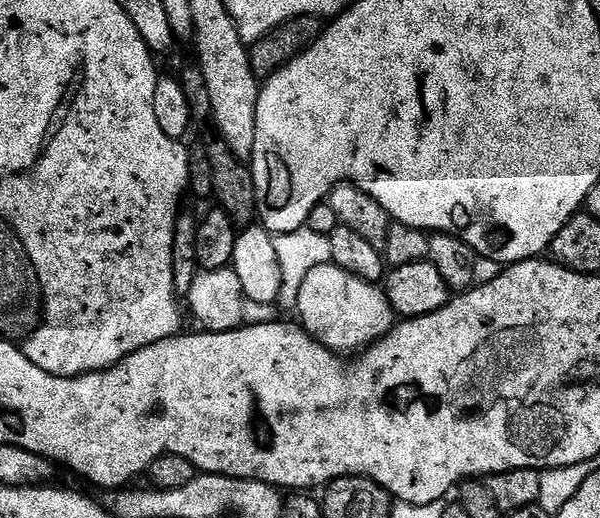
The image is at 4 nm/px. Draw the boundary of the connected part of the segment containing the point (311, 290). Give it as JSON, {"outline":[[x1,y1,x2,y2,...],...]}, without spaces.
{"outline":[[332,262,318,265,302,281,296,311,299,326,333,353,367,349,394,326,392,306,383,286,362,281,362,277,354,277,354,273,346,273]]}

